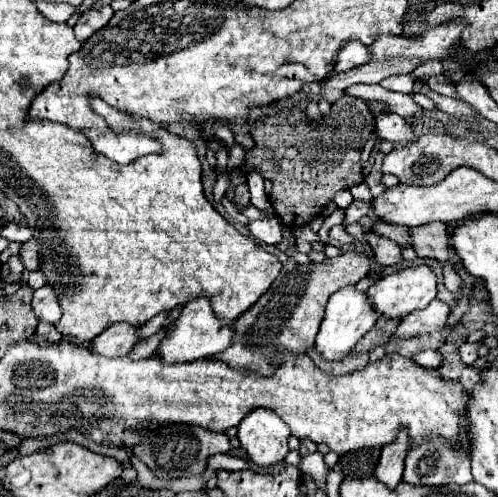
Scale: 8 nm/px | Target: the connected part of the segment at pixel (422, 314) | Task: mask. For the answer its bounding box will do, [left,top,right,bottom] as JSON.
[395,298,449,338]

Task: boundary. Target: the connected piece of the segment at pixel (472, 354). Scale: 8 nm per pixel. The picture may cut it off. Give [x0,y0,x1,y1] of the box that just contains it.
[459,342,481,366]

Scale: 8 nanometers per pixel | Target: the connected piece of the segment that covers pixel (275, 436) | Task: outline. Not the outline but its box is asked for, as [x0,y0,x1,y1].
[239,408,289,466]

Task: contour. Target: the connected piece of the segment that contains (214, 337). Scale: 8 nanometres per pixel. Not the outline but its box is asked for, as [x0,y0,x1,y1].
[157,298,235,362]

